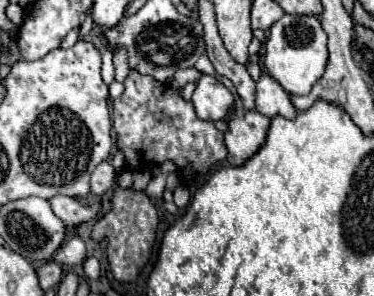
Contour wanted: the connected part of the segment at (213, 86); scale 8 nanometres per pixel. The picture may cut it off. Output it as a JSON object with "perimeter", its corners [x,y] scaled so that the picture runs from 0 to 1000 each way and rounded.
{"perimeter":[[[540,253],[524,274],[524,301],[513,314],[513,355],[524,389],[545,409],[604,402],[615,361],[626,355],[626,321],[567,253]]]}

